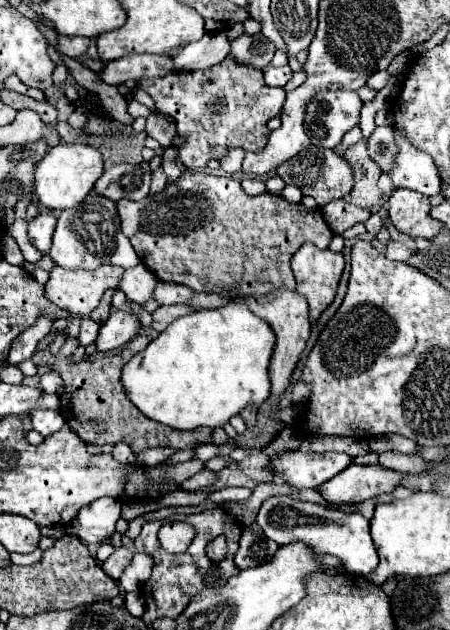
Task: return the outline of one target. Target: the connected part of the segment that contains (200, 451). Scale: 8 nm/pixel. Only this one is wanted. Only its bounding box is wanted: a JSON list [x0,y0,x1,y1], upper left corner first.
[194,444,218,462]

